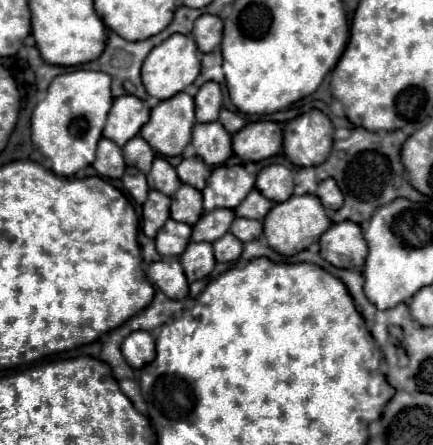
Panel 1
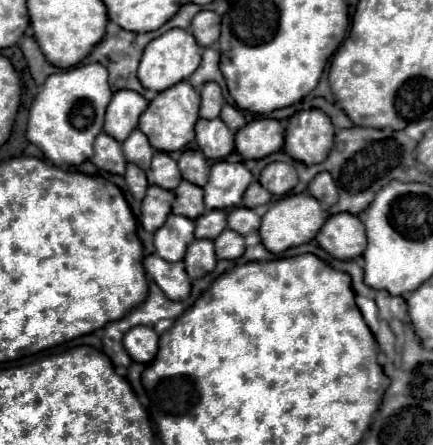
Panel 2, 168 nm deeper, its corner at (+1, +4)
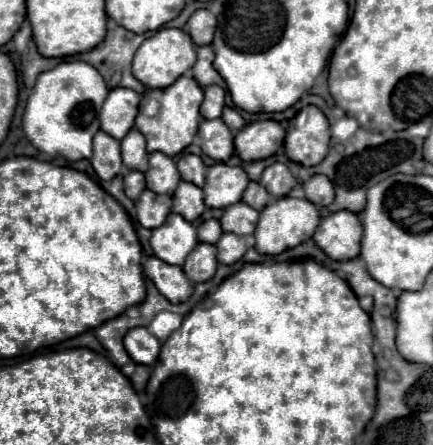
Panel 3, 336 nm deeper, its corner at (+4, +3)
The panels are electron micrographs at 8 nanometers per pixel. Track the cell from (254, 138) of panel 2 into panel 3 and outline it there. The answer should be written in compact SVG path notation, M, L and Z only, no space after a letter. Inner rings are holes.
M278 121L248 123L234 137L236 155L242 161L258 161L274 155L284 143L284 129Z

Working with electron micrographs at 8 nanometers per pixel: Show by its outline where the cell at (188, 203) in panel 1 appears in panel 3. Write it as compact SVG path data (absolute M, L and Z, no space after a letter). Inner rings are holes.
M180 181L174 191L174 205L172 211L182 215L188 221L196 221L204 213L204 191L194 183Z

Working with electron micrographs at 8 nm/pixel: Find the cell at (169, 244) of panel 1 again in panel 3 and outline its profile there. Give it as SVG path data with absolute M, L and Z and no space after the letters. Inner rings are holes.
M170 213L164 225L152 229L150 247L154 255L172 265L184 265L184 259L198 245L196 227L182 215Z

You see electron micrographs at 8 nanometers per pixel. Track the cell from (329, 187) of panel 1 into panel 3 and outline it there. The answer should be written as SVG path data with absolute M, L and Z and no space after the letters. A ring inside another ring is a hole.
M312 175L308 181L304 181L304 193L306 199L318 207L326 207L334 199L332 181L326 175Z

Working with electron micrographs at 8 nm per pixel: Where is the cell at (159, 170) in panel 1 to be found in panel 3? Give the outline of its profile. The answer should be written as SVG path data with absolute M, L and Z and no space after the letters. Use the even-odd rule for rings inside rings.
M150 153L150 167L146 171L146 187L156 193L172 195L180 181L180 173L172 157L164 153Z

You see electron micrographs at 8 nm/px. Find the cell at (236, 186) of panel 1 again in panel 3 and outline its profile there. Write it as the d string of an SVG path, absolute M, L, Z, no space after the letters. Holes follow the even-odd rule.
M216 163L206 173L206 207L224 209L242 199L246 185L250 183L242 167L230 167L226 163Z

